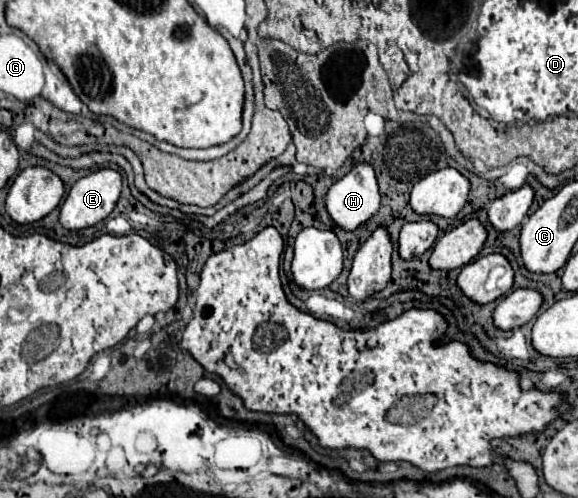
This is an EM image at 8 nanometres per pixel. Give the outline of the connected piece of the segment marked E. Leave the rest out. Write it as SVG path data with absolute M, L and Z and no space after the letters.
M97 169L89 175L85 175L83 179L79 179L71 191L67 193L65 203L61 205L61 213L59 213L59 221L65 229L85 229L85 227L93 227L99 221L103 221L117 205L121 195L121 175L113 169Z

